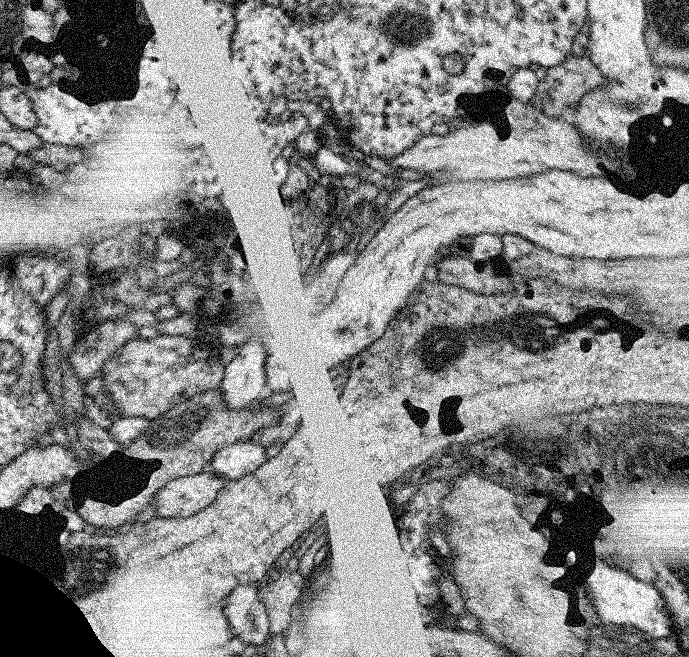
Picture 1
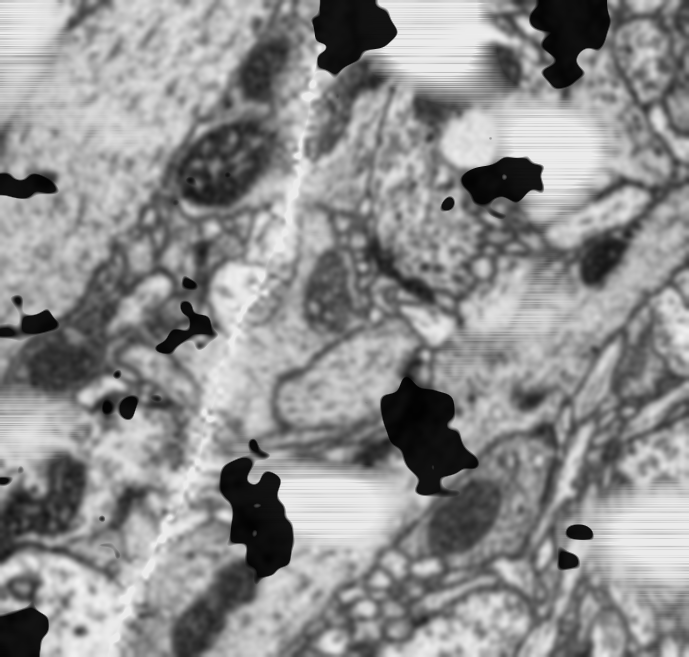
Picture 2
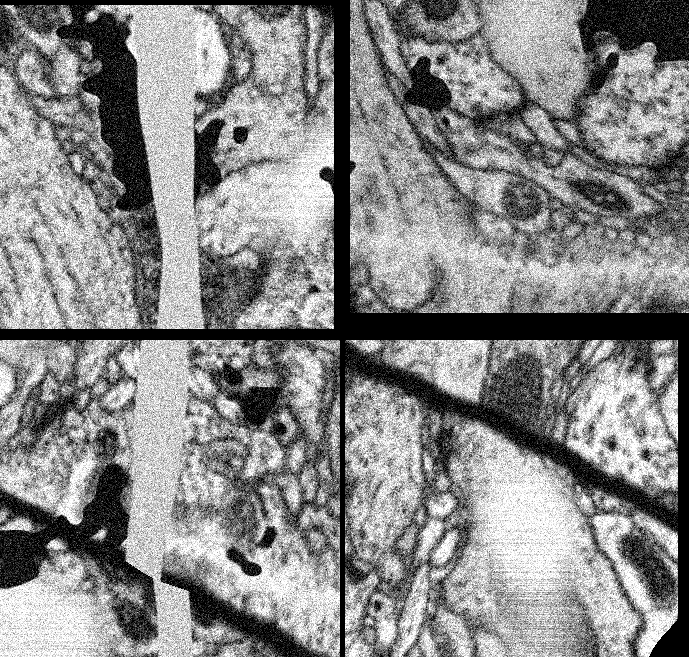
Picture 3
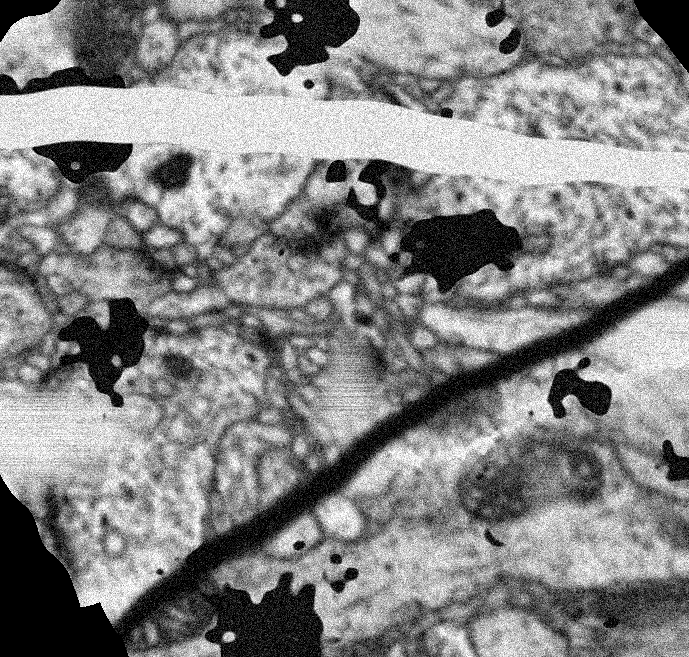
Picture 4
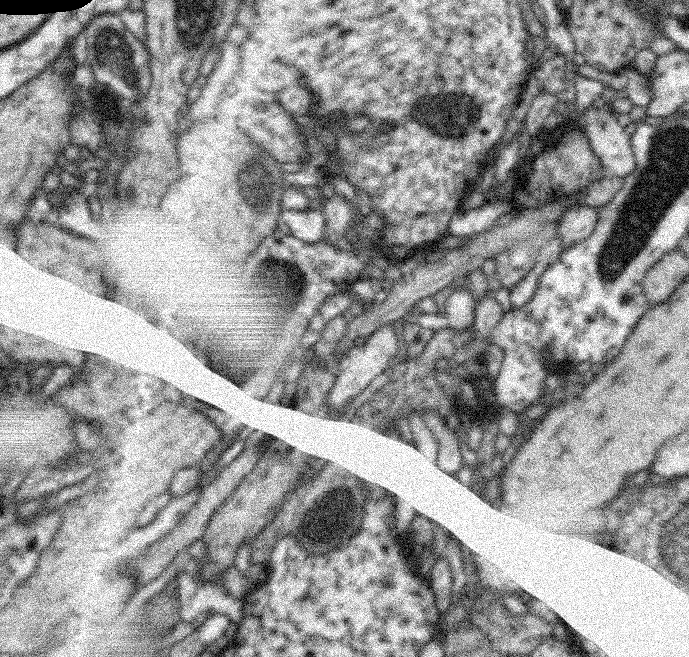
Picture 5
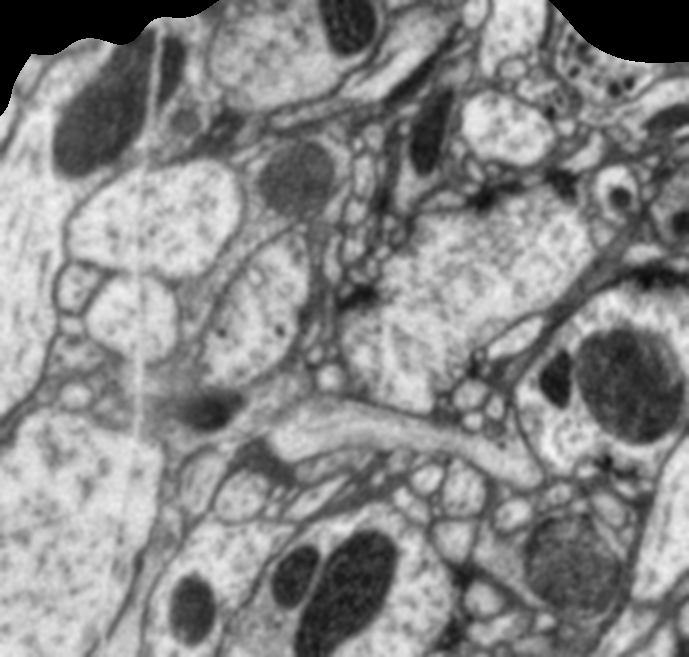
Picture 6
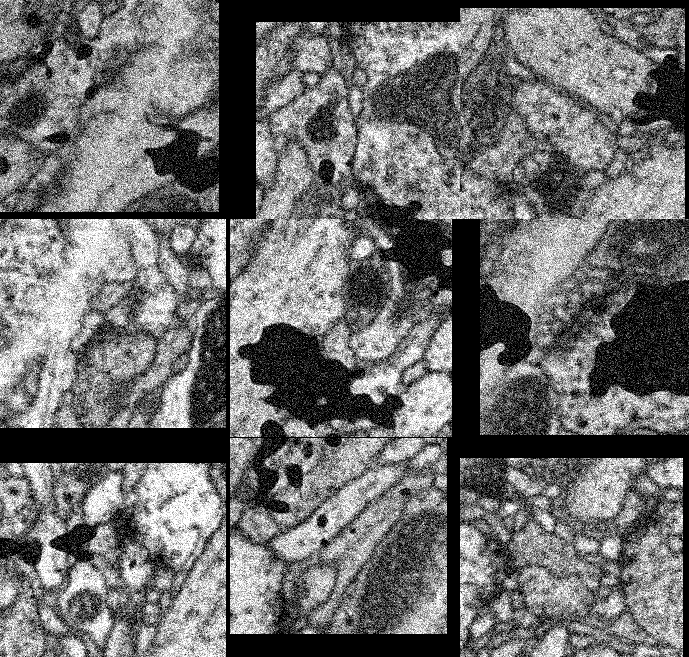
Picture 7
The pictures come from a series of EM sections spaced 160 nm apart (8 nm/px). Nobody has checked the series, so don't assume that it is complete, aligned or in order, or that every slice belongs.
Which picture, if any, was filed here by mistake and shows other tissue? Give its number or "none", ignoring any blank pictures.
6

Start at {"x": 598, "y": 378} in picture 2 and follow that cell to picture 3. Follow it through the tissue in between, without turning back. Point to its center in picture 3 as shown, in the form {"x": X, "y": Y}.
{"x": 419, "y": 114}

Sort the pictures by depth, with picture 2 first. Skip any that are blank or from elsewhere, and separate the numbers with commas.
2, 3, 7, 5, 4, 1

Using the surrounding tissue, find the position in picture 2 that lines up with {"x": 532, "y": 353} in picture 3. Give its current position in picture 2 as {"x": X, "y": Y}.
{"x": 507, "y": 503}

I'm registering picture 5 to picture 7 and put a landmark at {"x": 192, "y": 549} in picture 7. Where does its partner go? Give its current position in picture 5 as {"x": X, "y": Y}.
{"x": 598, "y": 342}

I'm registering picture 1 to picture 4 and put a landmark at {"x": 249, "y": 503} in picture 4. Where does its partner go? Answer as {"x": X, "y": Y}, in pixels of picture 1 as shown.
{"x": 123, "y": 417}

